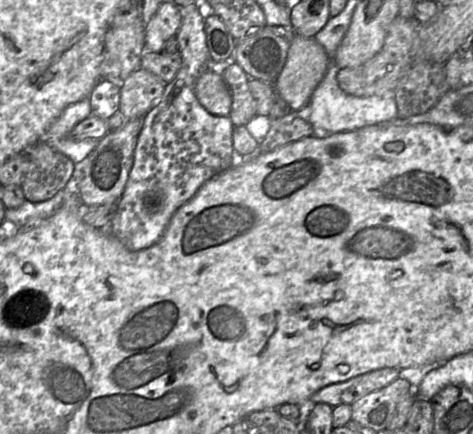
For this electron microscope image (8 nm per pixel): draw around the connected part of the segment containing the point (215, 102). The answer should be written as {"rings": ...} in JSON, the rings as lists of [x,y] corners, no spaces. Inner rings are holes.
{"rings":[[[209,66],[198,77],[194,92],[206,111],[216,116],[229,116],[232,97],[221,72]]]}

